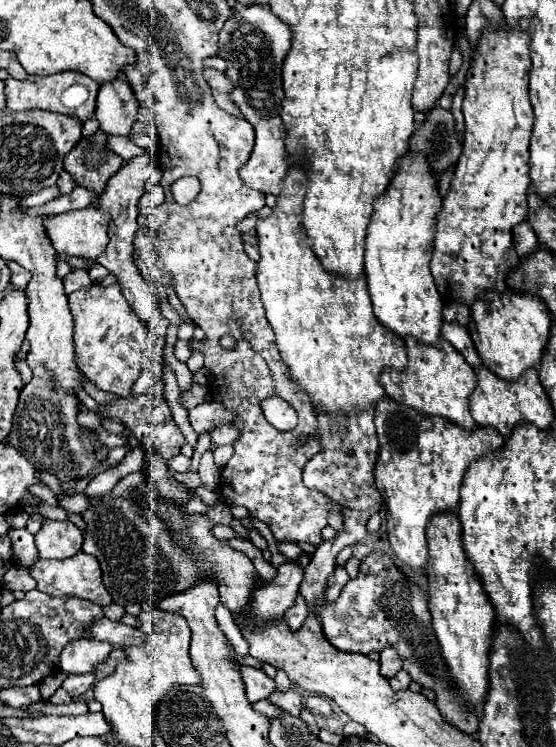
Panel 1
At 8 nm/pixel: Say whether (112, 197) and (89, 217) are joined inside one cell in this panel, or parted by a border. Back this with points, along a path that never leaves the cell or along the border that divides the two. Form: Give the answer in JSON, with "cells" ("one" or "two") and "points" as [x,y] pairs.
{"cells":"two","points":[[93,204],[107,212],[107,214],[110,214],[109,244],[107,244],[105,251],[94,259]]}

